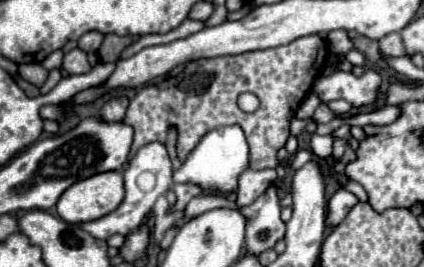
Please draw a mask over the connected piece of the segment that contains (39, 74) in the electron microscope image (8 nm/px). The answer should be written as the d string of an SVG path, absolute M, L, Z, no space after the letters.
M32 63L32 65L20 65L20 75L22 79L26 79L28 83L36 85L36 87L42 87L42 83L46 81L48 77L48 71L40 65L40 63Z

